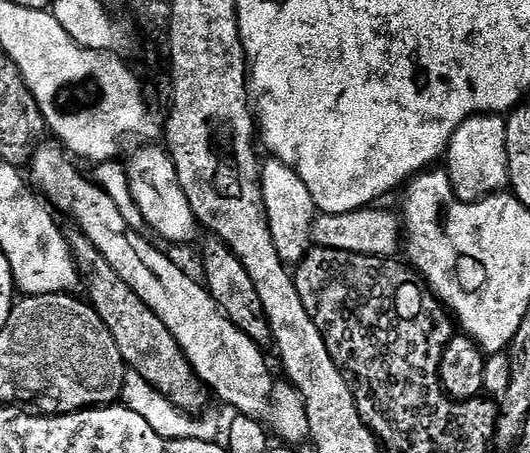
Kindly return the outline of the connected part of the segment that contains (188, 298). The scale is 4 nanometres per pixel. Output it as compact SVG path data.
M52 141L33 152L28 164L28 175L30 171L29 178L33 186L45 196L49 206L59 207L68 218L75 219L78 222L77 230L86 235L92 245L96 245L98 252L108 261L108 265L112 265L112 269L116 269L116 273L120 273L120 277L132 288L136 297L140 297L140 301L144 301L144 305L148 305L148 309L152 309L152 313L156 313L156 317L160 317L160 321L168 325L172 337L176 337L180 349L186 355L186 360L193 365L194 372L213 394L214 391L218 394L219 401L235 407L233 410L239 415L265 416L270 409L270 395L274 392L276 379L275 376L270 376L270 367L262 356L263 348L228 319L198 279L197 283L188 272L181 271L164 252L157 251L144 236L138 235L142 233L135 233L128 221L124 221L124 213L120 213L116 201L112 201L112 197L108 197L108 193L104 193L93 178L82 179L73 162L75 160L57 142Z

